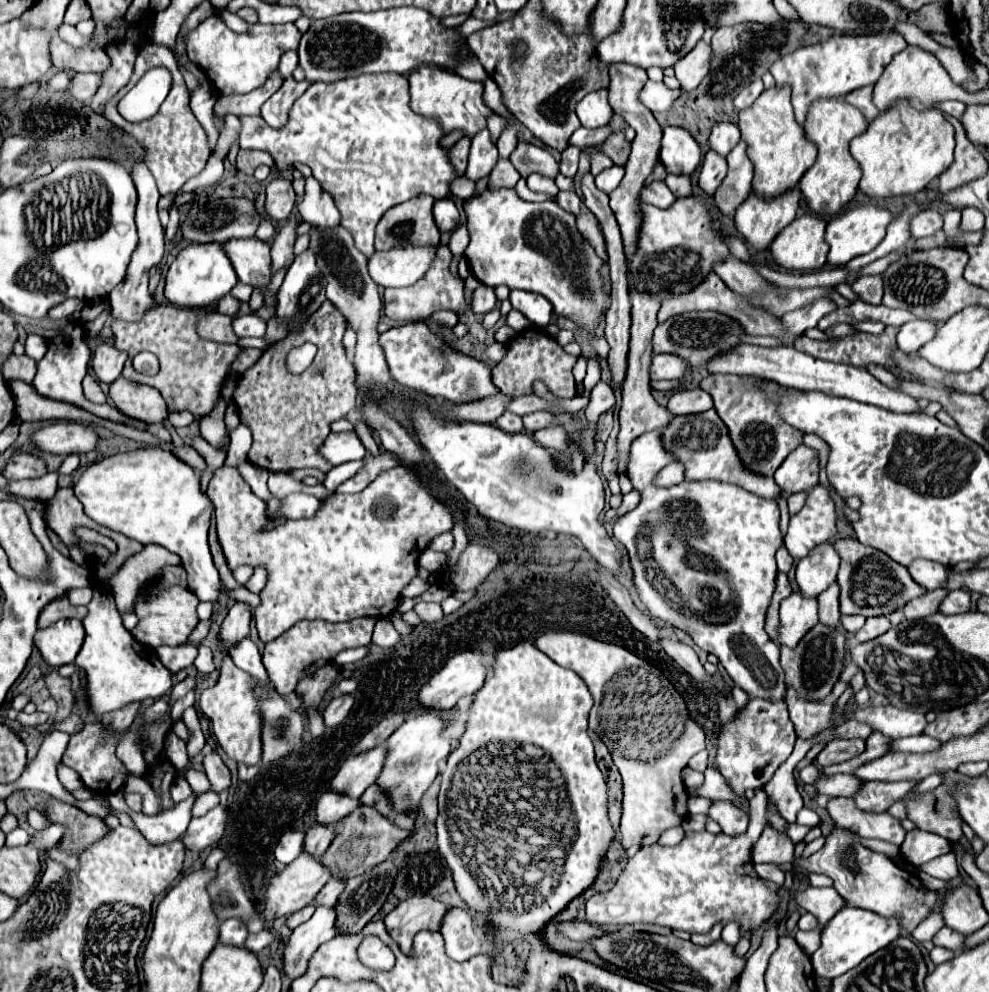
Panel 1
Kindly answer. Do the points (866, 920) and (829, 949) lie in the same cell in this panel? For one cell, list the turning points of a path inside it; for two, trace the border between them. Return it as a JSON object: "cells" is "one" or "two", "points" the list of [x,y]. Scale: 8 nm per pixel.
{"cells":"one","points":[[830,949]]}

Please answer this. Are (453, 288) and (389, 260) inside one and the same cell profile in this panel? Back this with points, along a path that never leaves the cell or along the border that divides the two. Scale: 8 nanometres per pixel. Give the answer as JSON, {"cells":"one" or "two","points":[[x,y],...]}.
{"cells":"two","points":[[382,290],[409,287],[416,283],[418,279],[423,278],[435,259],[437,247]]}

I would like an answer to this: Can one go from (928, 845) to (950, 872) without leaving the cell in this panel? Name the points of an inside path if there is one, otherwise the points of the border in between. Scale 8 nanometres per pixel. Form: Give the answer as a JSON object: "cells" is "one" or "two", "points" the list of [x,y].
{"cells":"two","points":[[904,863],[913,865],[913,867],[922,867],[922,865],[930,863],[930,861],[940,857],[940,855],[955,851]]}

